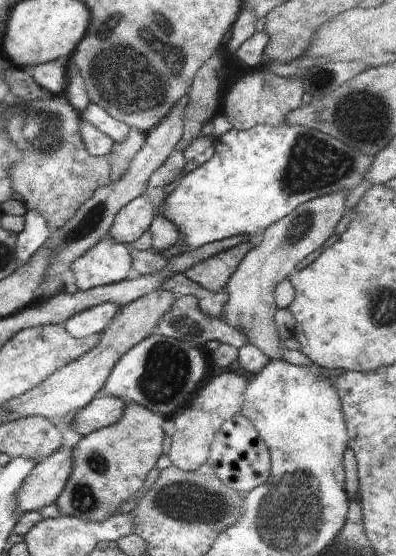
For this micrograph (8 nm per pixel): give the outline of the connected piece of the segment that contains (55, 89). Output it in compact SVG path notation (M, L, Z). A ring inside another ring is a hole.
M70 58L56 59L34 67L32 76L34 80L49 93L60 95L65 93L68 80Z

